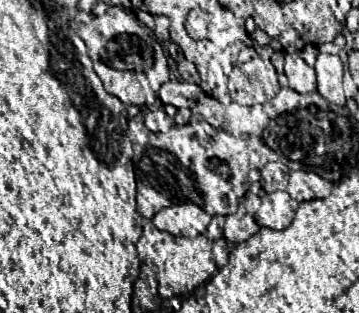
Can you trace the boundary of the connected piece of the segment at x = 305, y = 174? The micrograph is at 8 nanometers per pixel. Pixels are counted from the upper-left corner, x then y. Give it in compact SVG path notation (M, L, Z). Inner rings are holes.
M292 170L288 178L286 192L296 200L312 200L312 198L326 198L330 194L332 184L308 170Z

